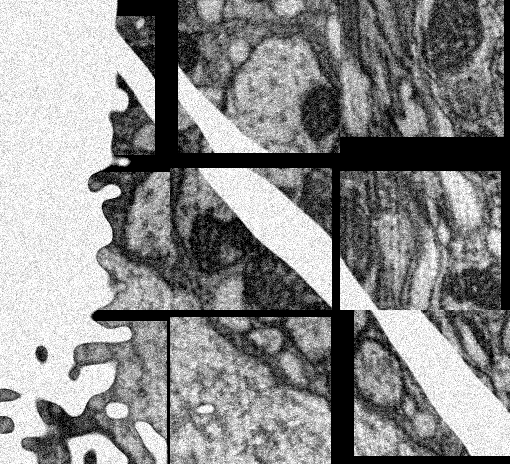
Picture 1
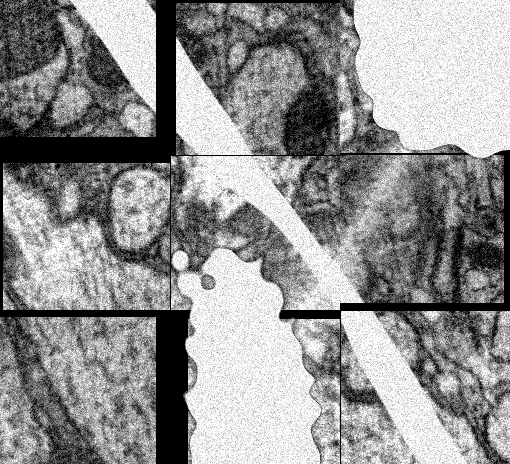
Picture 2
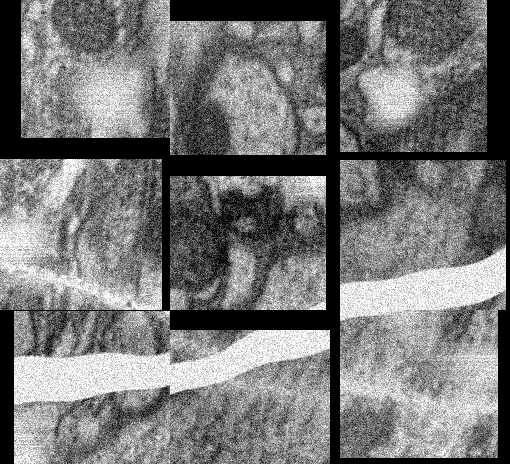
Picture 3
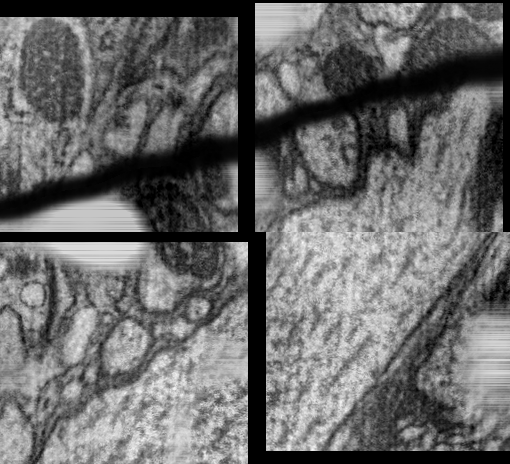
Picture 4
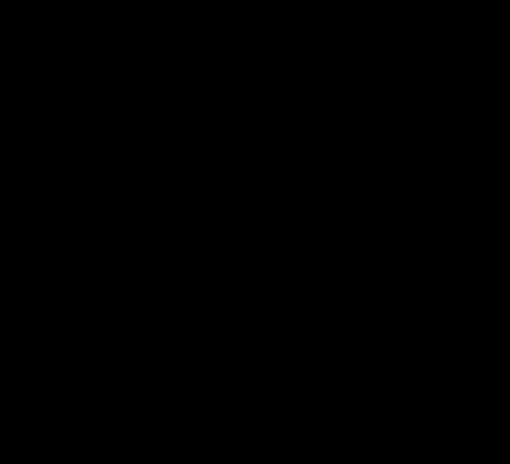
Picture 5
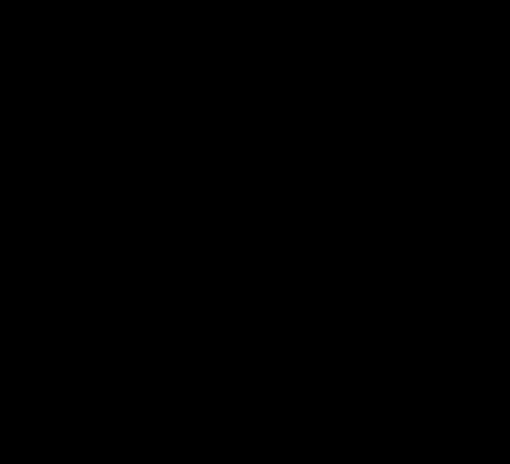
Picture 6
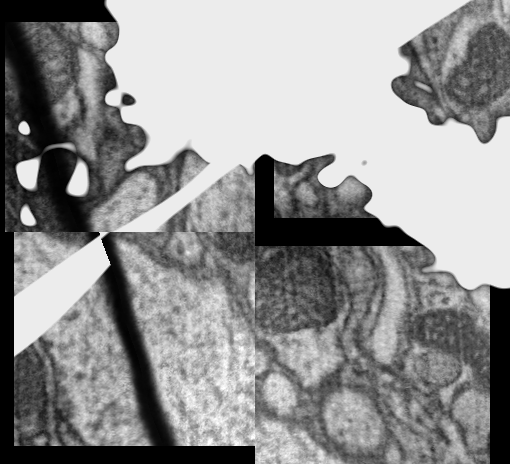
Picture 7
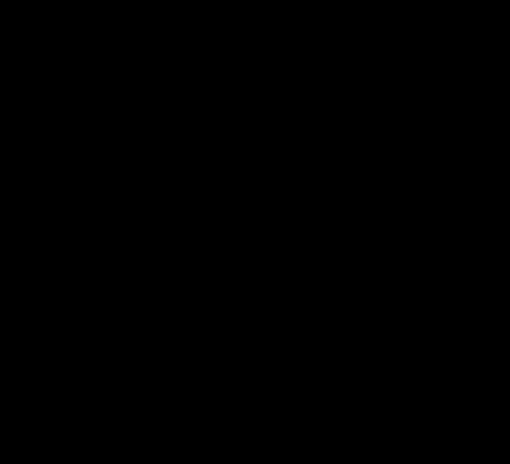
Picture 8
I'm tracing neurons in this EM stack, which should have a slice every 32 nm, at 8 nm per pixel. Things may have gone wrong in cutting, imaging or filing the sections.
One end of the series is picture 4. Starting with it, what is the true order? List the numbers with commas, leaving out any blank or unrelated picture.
4, 2, 3, 1, 7

